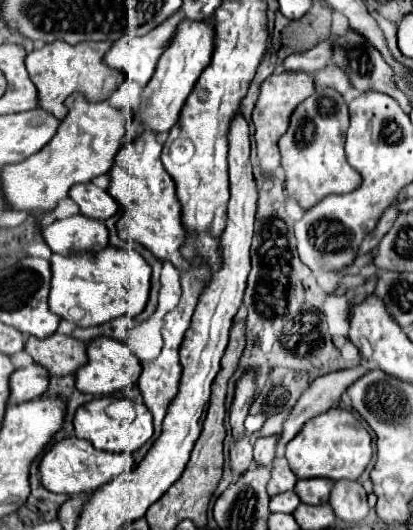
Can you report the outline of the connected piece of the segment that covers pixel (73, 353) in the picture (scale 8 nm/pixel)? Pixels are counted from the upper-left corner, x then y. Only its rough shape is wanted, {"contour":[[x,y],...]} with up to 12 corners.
{"contour":[[54,332],[30,336],[24,350],[52,376],[74,374],[86,344]]}

